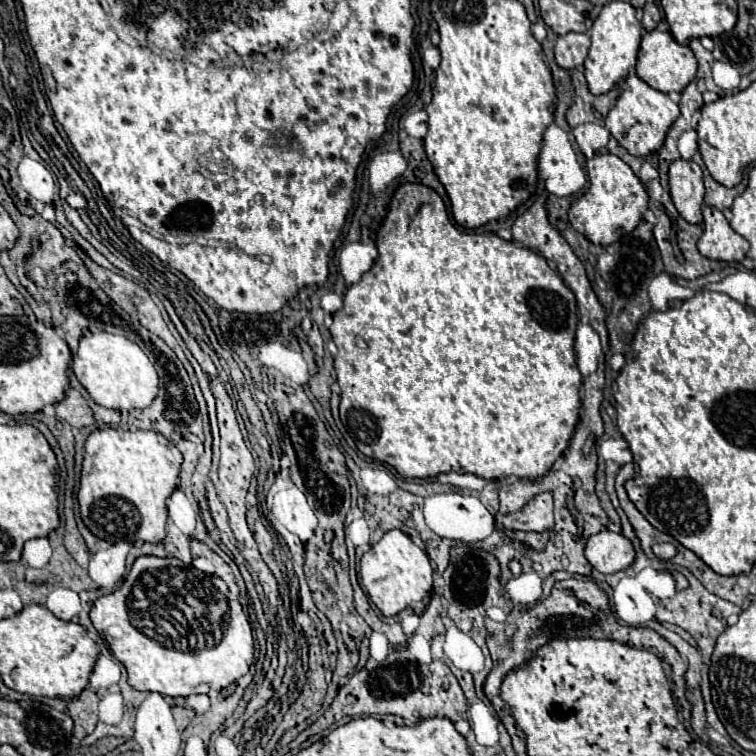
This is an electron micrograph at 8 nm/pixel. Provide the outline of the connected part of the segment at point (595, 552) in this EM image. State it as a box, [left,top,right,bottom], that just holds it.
[586,530,636,574]

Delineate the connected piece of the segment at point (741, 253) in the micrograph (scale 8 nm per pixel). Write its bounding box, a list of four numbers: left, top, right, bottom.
[698,208,750,262]

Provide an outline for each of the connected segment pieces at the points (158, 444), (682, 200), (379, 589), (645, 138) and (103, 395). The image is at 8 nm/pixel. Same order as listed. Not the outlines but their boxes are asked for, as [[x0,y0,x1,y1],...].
[[80,430,182,542],[670,160,704,224],[360,530,434,616],[606,72,680,156],[72,332,158,410]]

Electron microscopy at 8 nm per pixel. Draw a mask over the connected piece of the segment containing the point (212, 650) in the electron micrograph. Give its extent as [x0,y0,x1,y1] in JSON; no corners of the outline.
[90,556,254,698]

